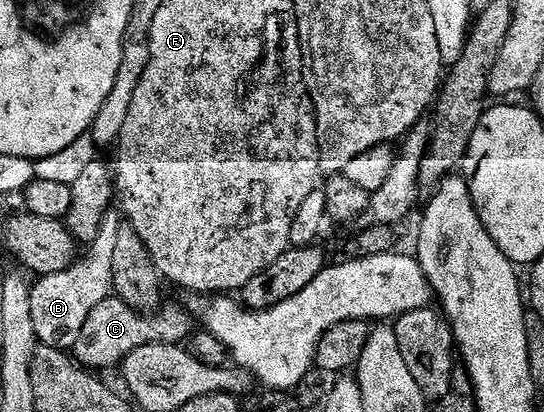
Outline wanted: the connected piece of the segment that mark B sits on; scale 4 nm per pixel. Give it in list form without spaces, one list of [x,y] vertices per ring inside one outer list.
[[[112,212],[106,218],[106,222],[100,228],[100,236],[89,247],[90,255],[83,257],[77,264],[68,267],[64,272],[41,275],[33,283],[32,316],[35,320],[36,336],[43,346],[51,346],[57,350],[69,351],[76,344],[80,332],[84,332],[84,324],[88,324],[88,316],[104,304],[104,300],[111,297],[114,288],[114,277],[112,276],[112,251],[116,248],[116,232],[120,225],[117,213]]]

